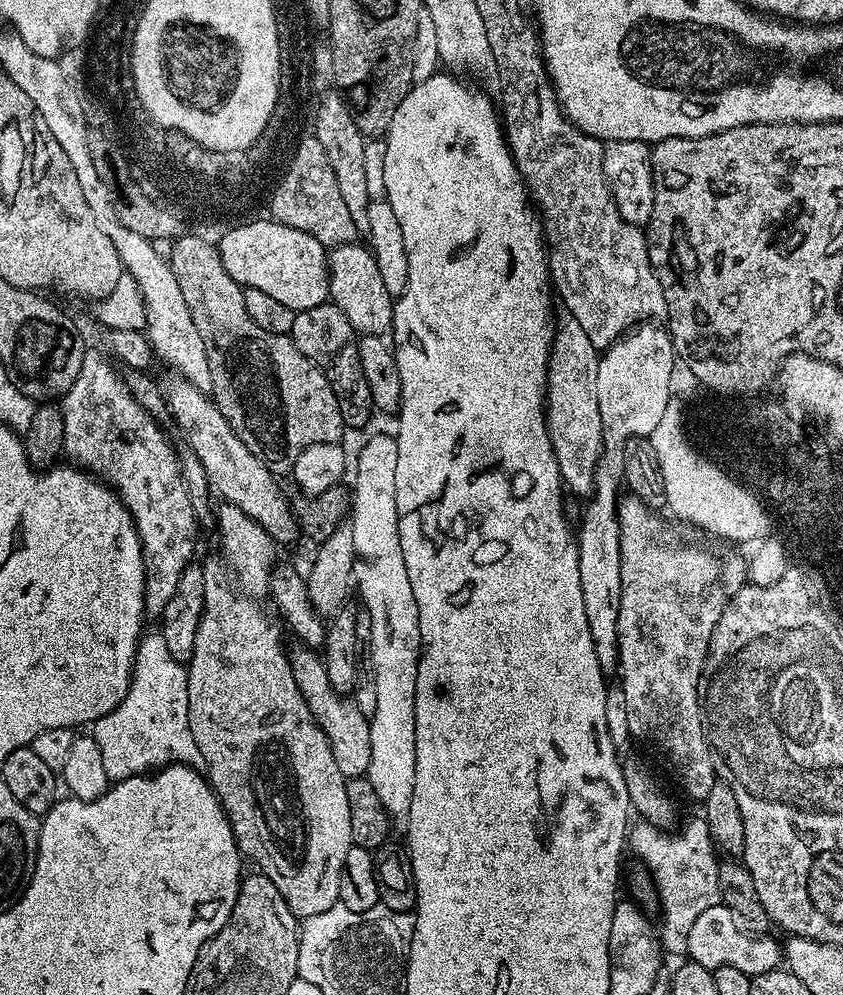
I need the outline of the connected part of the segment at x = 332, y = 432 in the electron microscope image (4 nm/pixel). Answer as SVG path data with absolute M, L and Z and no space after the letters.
M184 236L177 239L171 248L172 273L174 278L178 278L178 286L182 286L182 298L186 306L190 306L190 318L194 318L198 334L202 334L202 346L206 346L212 379L210 395L250 454L257 456L273 474L288 474L298 454L302 454L306 446L341 443L346 435L342 410L338 410L338 398L324 371L297 350L291 335L270 334L262 330L262 326L258 326L250 314L246 314L244 288L230 278L226 266L222 266L219 247L204 236Z

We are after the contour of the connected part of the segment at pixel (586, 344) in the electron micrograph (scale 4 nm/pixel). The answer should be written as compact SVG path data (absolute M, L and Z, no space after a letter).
M567 310L555 317L552 353L548 355L548 387L546 389L546 419L548 437L560 467L561 481L583 498L591 497L595 470L604 453L602 410L598 410L598 366L601 353L586 338L586 330L578 326Z

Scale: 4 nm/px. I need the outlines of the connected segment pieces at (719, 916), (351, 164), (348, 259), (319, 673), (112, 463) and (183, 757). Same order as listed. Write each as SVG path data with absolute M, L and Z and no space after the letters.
M718 903L710 906L710 910L702 910L702 914L698 914L698 918L694 918L694 922L690 926L686 937L686 949L688 948L687 959L694 964L701 964L703 968L715 970L729 964L734 966L734 970L742 970L742 974L747 976L757 976L758 974L766 974L767 972L775 972L782 964L782 944L778 939L771 940L771 935L752 935L747 932L738 923L737 917L733 915L731 909L724 903Z
M332 90L319 101L321 104L316 112L314 135L318 138L318 142L322 142L322 150L326 150L326 158L334 170L334 178L338 182L338 194L342 194L342 202L346 202L350 214L360 222L365 219L370 199L366 190L366 173L362 167L366 136L356 129L358 121L353 109L351 107L348 109L349 101L347 99L344 101L339 94L341 95L339 91Z
M363 243L335 245L328 252L328 275L331 303L344 311L357 333L383 337L391 329L394 296L386 290L386 282L382 282L382 274L378 274L378 262Z
M297 647L290 652L294 682L298 682L298 690L302 690L302 698L306 698L316 725L326 734L338 770L342 770L345 778L364 776L370 766L370 720L363 716L352 698L336 692L327 677L323 659L309 647Z
M85 355L82 364L82 370L78 374L78 378L74 382L74 386L70 386L70 390L62 398L62 403L59 405L60 413L62 414L62 422L64 423L64 451L65 457L69 456L71 463L75 467L99 478L103 483L107 484L126 507L131 523L134 525L135 535L138 537L138 543L144 551L144 611L149 617L159 617L163 613L164 608L170 602L170 598L174 598L174 594L178 590L180 580L184 577L184 572L193 563L192 555L196 552L196 523L198 517L196 511L192 508L192 503L188 497L188 491L184 485L184 479L180 473L180 456L178 452L168 445L166 437L160 433L157 417L151 416L146 410L142 410L142 406L138 406L136 399L130 394L128 384L125 382L123 375L118 371L115 372L106 361L100 356Z
M159 631L141 635L127 694L110 714L95 720L90 735L98 742L102 766L106 766L112 782L142 776L173 762L203 765L188 717L188 674L185 665L170 654L170 646L166 646L166 638Z

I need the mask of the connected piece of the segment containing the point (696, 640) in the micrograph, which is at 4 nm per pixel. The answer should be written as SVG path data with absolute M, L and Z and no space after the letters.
M628 494L619 501L617 518L620 523L620 560L621 560L621 609L618 610L617 622L617 646L619 648L620 680L618 687L624 692L626 698L626 718L630 726L630 734L633 741L649 740L662 755L668 759L668 764L672 767L672 772L676 775L676 780L680 783L680 788L696 802L702 802L710 794L710 786L718 779L718 772L712 769L713 757L710 755L710 745L708 737L704 734L704 722L702 719L702 680L700 675L705 675L708 663L708 647L712 641L712 631L716 629L718 618L722 618L724 608L732 597L738 594L740 588L745 587L748 580L748 566L745 557L740 557L736 552L711 552L708 548L699 548L696 544L691 544L688 540L680 537L680 532L676 528L671 528L664 520L659 520L657 513L648 508L636 496Z

